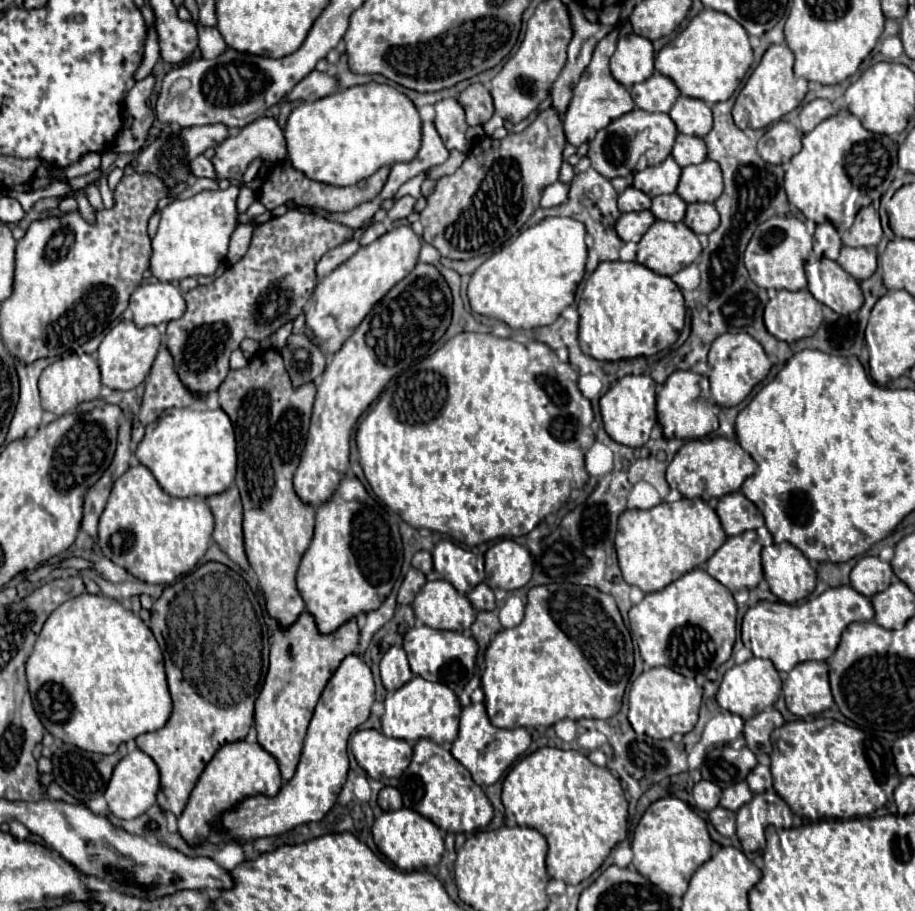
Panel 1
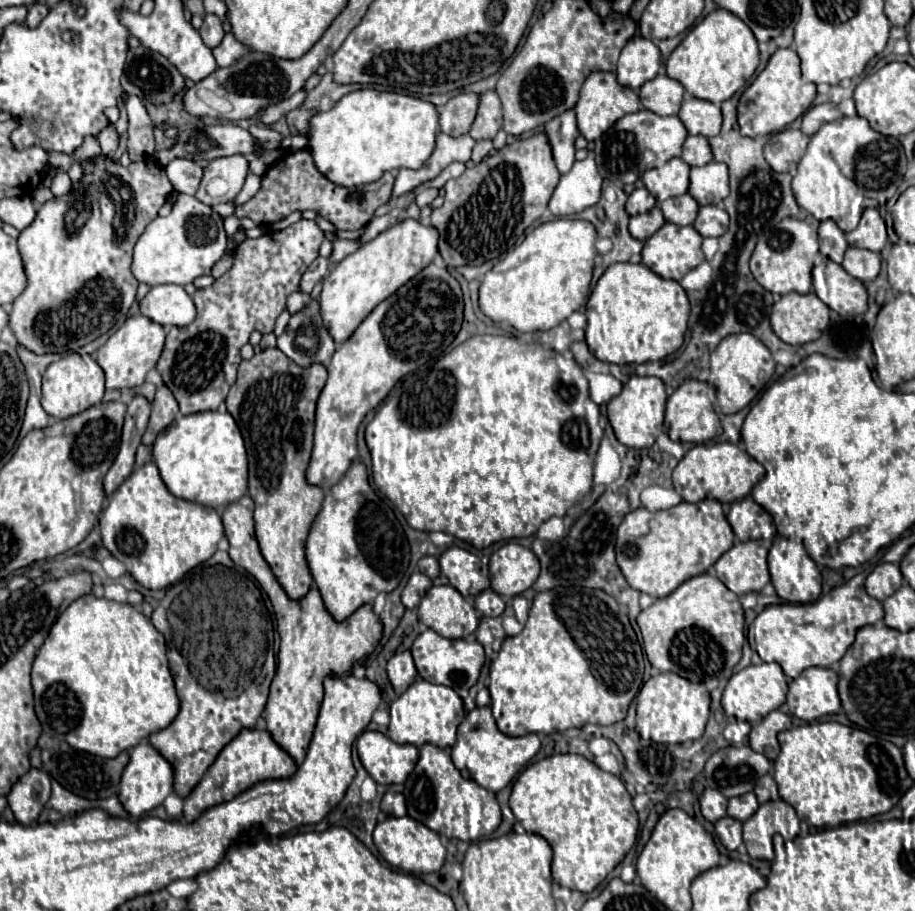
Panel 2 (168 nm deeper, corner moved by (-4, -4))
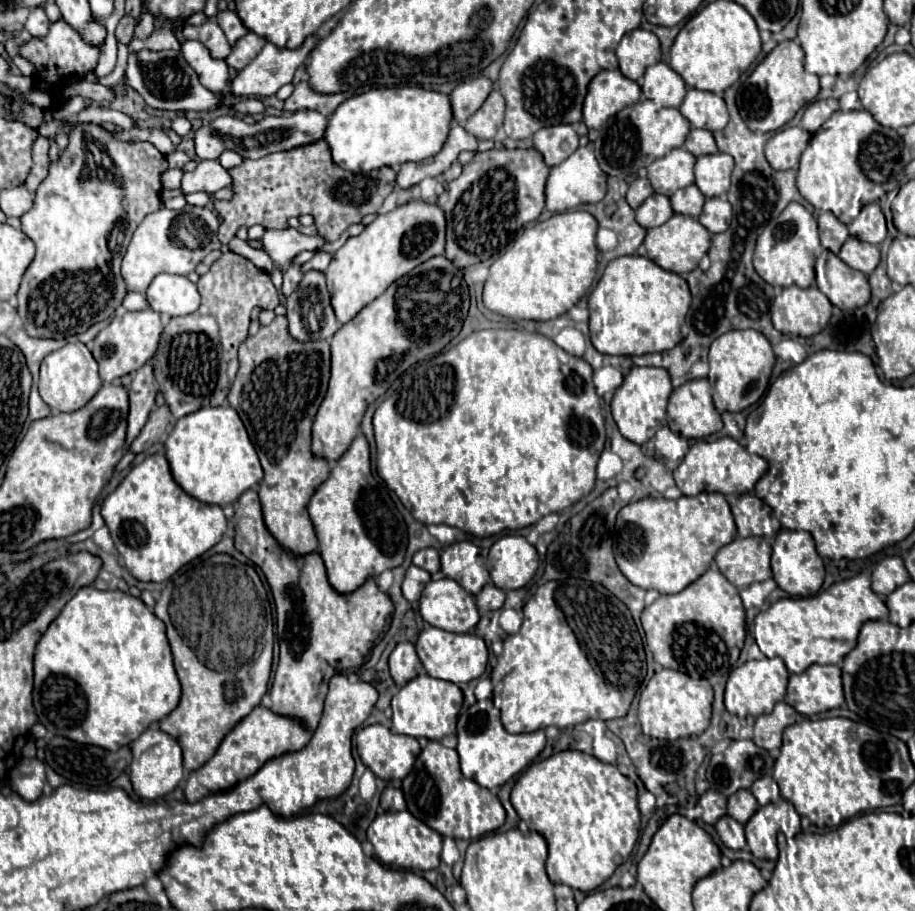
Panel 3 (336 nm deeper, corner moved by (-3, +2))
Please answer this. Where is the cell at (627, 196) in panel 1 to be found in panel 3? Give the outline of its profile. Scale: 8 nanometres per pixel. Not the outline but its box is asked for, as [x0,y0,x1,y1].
[627,177,653,209]

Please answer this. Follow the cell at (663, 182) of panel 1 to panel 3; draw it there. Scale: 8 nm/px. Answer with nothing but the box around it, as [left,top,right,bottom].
[647,147,695,197]

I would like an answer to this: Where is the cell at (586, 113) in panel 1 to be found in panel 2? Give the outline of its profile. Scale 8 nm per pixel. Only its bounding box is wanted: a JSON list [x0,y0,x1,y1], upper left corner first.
[574,71,640,141]

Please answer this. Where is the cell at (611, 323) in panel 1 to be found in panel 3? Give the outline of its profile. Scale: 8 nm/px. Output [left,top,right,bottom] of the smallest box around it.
[589,255,691,355]

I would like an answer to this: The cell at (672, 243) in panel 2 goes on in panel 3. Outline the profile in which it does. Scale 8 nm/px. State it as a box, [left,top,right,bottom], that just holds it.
[643,215,711,275]

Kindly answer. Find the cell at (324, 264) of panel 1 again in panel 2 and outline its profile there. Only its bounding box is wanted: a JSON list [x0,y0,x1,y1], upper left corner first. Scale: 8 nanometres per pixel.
[300,257,328,295]

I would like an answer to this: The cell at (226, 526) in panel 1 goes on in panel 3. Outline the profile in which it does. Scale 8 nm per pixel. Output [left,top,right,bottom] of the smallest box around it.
[235,491,393,733]

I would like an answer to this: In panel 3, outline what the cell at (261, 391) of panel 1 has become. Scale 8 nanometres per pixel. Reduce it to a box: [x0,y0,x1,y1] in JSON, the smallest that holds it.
[229,317,329,555]

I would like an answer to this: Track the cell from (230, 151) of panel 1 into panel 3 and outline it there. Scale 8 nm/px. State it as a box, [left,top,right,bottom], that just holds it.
[181,161,233,195]

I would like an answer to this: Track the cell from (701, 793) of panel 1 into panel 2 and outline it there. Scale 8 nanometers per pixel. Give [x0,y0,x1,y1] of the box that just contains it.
[700,789,728,823]

